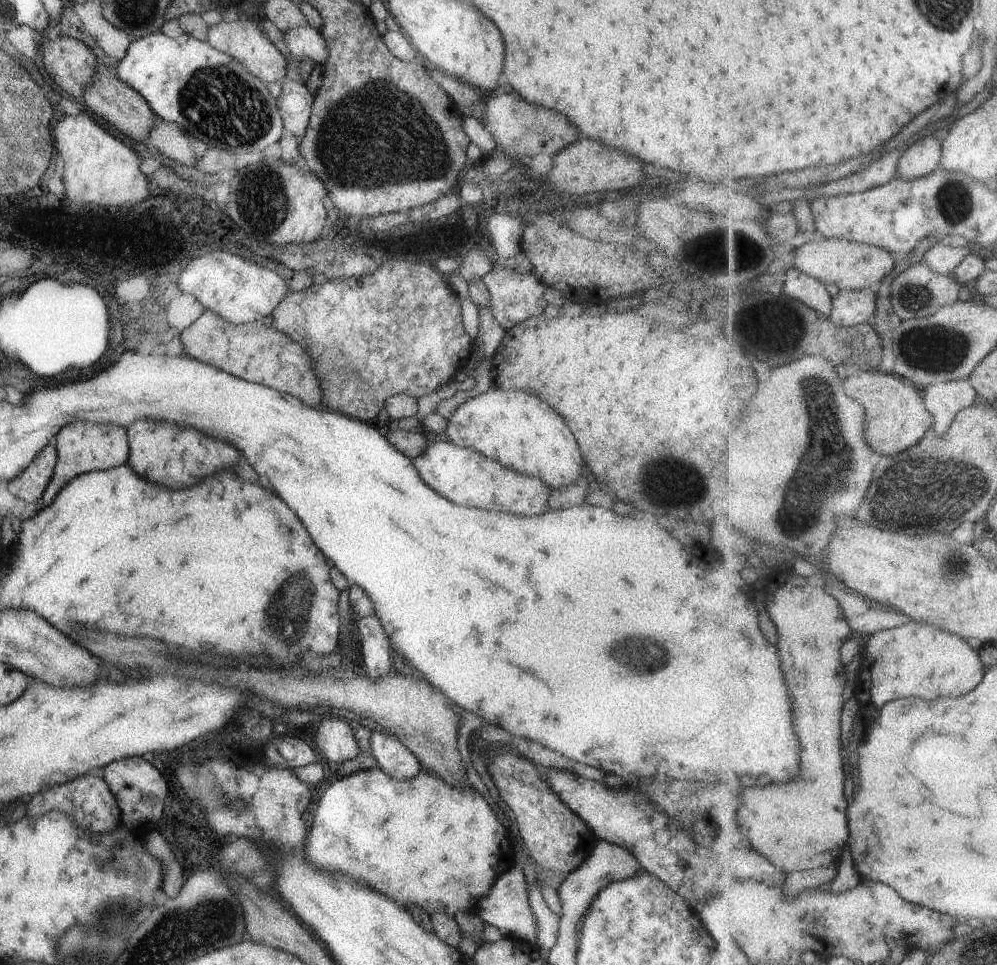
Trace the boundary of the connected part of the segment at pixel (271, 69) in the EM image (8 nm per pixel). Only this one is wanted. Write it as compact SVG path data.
M240 17L230 23L220 22L208 28L206 43L215 50L221 51L243 65L255 78L269 84L280 81L285 76L286 65L284 56L266 38L259 19Z

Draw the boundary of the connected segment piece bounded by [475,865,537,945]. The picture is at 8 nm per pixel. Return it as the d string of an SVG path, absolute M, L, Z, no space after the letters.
M513 865L502 872L491 885L489 892L478 900L475 906L475 915L483 923L494 926L503 937L511 937L536 944L536 920L527 901L527 890L525 890L525 877L521 873L520 866Z

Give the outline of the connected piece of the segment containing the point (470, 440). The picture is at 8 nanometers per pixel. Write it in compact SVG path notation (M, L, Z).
M491 384L485 393L463 402L445 420L444 433L449 436L449 442L460 447L476 450L484 457L497 461L505 469L514 470L525 477L533 476L541 482L545 482L545 486L553 486L553 488L561 488L561 486L567 486L567 484L583 481L581 456L579 456L579 448L575 444L573 434L567 430L563 420L545 402L535 400L533 396L527 396L525 391L513 389L504 391L497 385Z

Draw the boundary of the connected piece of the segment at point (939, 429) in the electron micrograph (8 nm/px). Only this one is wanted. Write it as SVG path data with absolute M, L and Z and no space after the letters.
M959 379L921 388L925 408L933 416L933 431L941 435L953 426L955 417L967 407L981 400L967 379Z

